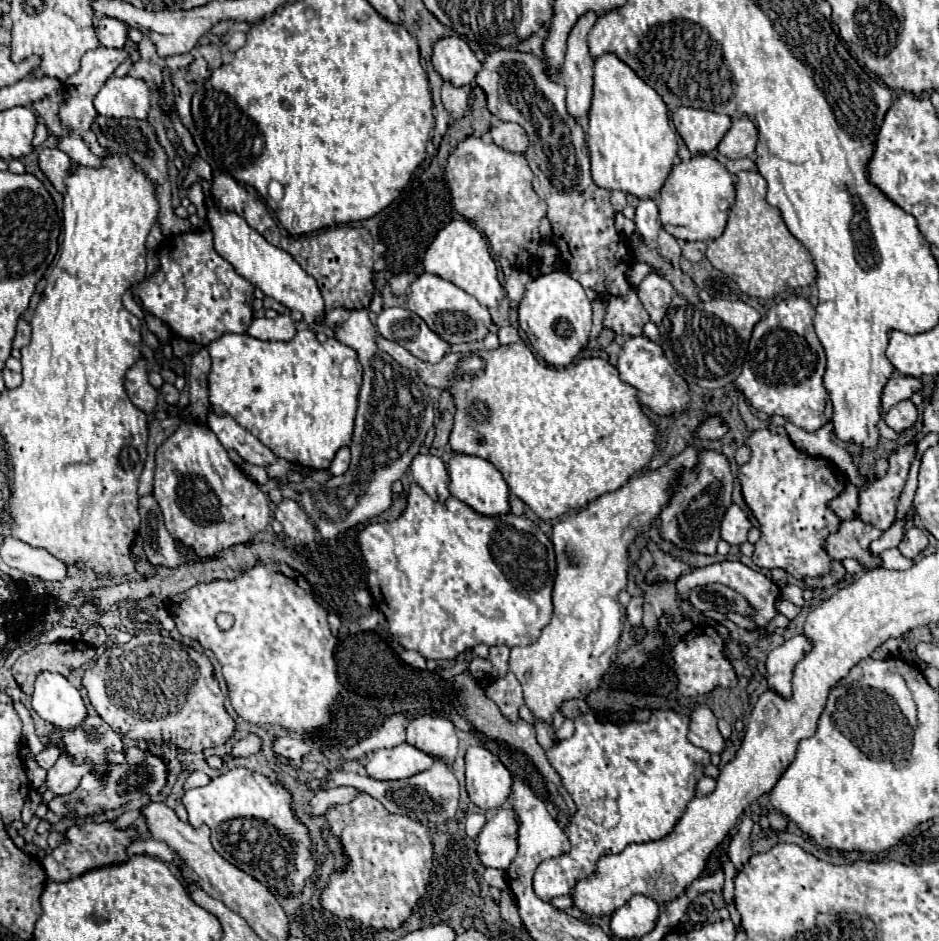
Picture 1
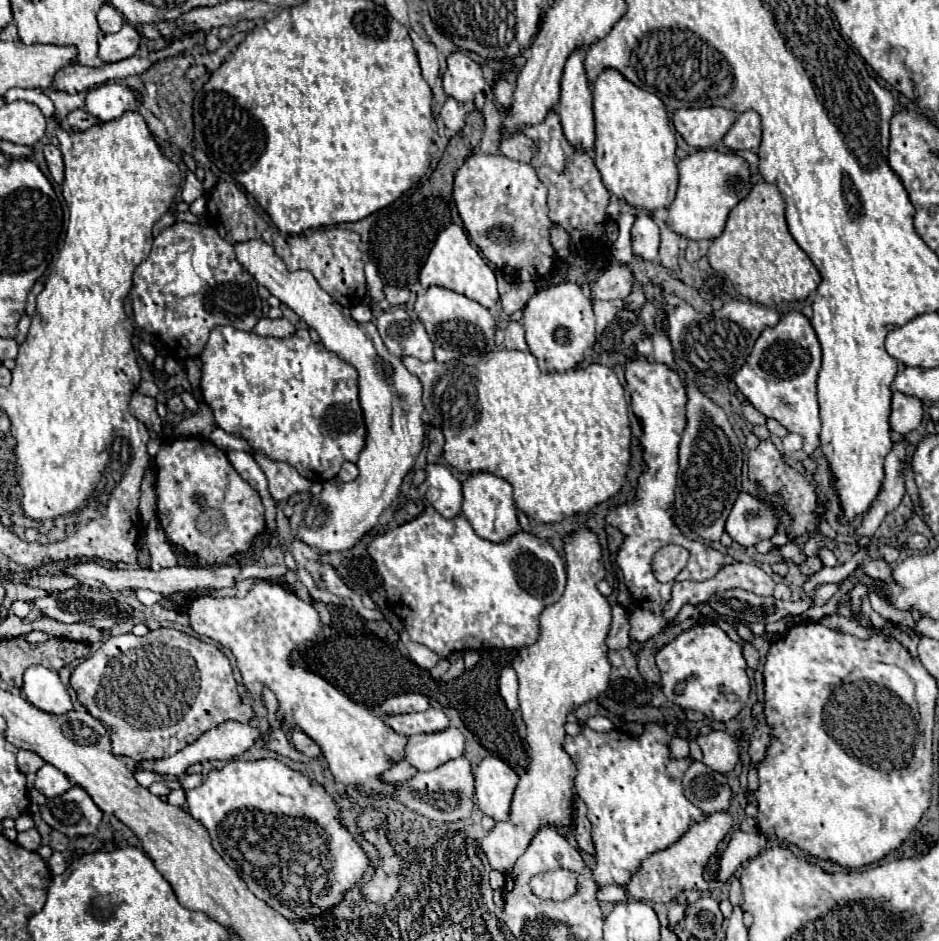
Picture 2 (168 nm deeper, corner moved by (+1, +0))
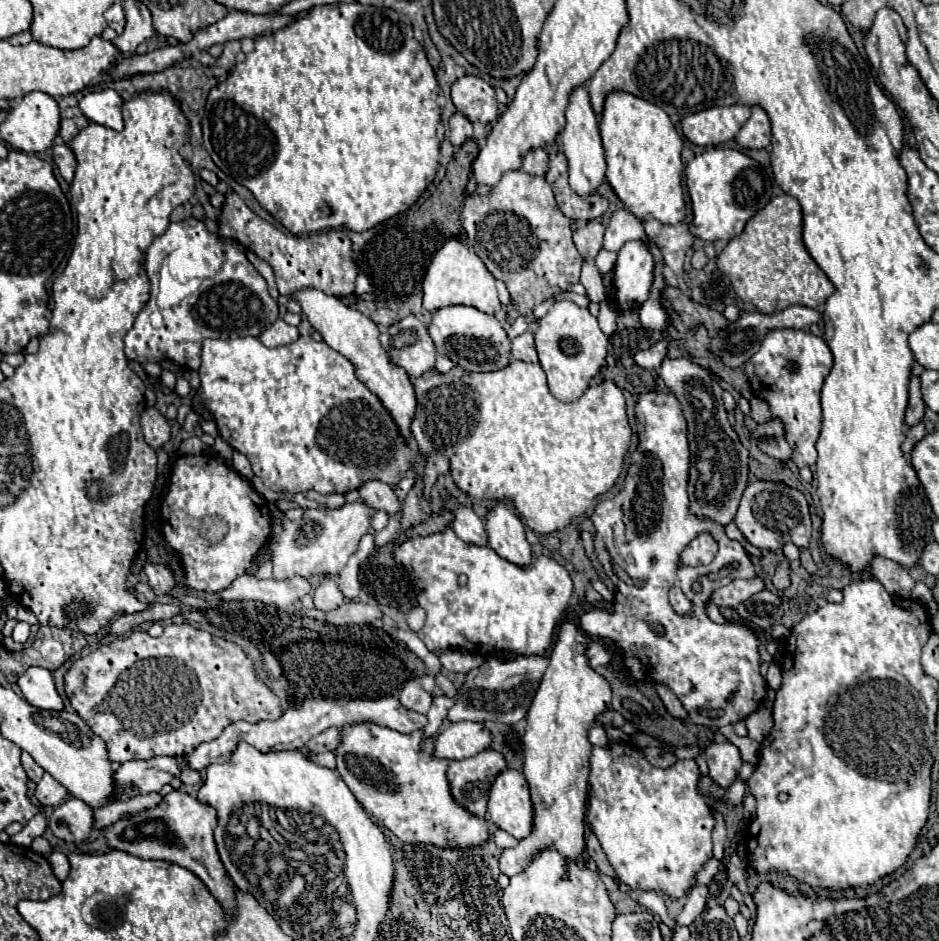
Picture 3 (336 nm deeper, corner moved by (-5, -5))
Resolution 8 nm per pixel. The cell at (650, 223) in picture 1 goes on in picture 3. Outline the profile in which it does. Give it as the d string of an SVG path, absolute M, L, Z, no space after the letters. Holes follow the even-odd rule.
M629 241L619 249L613 269L613 291L607 297L613 309L637 309L651 291L653 255L641 241Z

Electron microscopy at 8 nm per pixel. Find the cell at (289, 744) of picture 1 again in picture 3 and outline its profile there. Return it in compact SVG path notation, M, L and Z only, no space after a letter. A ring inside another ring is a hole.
M331 727L325 729L323 733L311 737L311 741L307 741L305 749L311 749L313 753L325 753L325 751L335 751L337 745L341 741L341 731L339 727Z

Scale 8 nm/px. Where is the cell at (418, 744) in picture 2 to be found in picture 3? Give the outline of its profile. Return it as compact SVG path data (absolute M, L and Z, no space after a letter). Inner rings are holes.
M459 721L451 723L439 733L435 741L435 755L443 759L467 759L491 747L491 733L483 723Z

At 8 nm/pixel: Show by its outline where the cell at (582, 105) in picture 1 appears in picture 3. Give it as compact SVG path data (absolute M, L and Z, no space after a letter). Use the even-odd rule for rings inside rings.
M577 87L571 95L569 107L567 107L567 125L565 131L561 133L563 139L563 151L569 163L569 185L579 197L587 197L597 191L597 187L605 179L605 155L603 155L603 145L599 137L599 119L591 109L589 95L585 87Z

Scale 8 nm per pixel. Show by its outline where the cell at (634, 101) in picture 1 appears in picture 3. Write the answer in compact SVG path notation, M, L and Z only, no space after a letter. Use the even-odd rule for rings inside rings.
M615 91L605 99L599 129L607 161L607 181L621 203L641 221L657 219L665 225L681 223L687 215L681 187L683 141L669 115L645 99Z

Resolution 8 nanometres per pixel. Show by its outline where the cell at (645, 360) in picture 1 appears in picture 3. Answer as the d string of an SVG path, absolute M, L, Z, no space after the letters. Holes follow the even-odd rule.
M643 393L635 405L635 423L639 445L631 453L629 465L629 479L625 479L623 489L611 497L601 501L595 507L590 517L595 529L595 553L607 577L611 577L617 585L615 609L607 613L603 609L591 609L579 617L579 627L589 637L599 637L611 641L625 653L625 667L635 681L645 683L661 683L669 687L677 699L683 703L687 713L691 715L693 723L705 725L709 729L717 729L727 723L743 721L747 715L759 709L765 693L767 683L759 673L759 637L757 633L745 623L715 623L707 617L705 605L715 589L731 583L733 579L751 579L757 575L755 565L747 551L741 547L739 541L731 541L723 525L717 521L707 521L705 517L695 517L689 511L689 497L687 497L687 481L689 481L689 445L687 445L687 423L681 411L679 401L673 393ZM699 531L711 531L719 541L719 553L709 565L681 565L679 557L681 551L695 539ZM737 565L725 577L713 579L713 573L721 571L723 567ZM677 585L683 593L693 601L695 615L693 617L679 617L671 603L669 603L669 589Z

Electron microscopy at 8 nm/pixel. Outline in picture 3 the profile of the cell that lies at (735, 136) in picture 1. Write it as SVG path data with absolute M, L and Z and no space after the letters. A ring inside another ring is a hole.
M755 105L751 117L737 133L735 141L745 149L767 149L771 147L771 123L767 113Z

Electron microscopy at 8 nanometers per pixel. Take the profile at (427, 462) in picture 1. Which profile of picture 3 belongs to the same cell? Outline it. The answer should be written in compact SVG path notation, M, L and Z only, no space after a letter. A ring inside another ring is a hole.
M455 509L453 511L455 521L453 521L453 531L457 533L459 539L471 543L471 545L487 545L487 531L485 523L473 513L473 509Z

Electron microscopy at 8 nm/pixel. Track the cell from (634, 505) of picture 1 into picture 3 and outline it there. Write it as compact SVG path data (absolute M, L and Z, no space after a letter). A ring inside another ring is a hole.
M567 619L561 625L559 639L549 655L549 667L543 675L543 681L537 689L537 695L527 711L527 727L523 735L523 755L525 755L525 765L523 773L531 789L531 799L535 805L535 823L533 831L527 839L521 839L515 849L505 849L499 859L501 873L507 877L519 875L531 859L541 853L543 849L555 849L559 855L565 857L565 861L577 861L579 855L585 849L585 803L587 803L587 775L589 775L589 757L591 757L591 743L587 741L589 727L595 723L595 719L609 707L611 703L611 687L605 677L595 673L587 659L585 659L585 649L587 649L587 635L577 627L573 619Z

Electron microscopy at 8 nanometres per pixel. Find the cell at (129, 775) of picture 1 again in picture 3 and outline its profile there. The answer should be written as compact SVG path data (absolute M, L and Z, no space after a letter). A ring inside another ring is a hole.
M69 799L55 807L49 827L63 841L85 841L93 829L93 809L79 799Z

